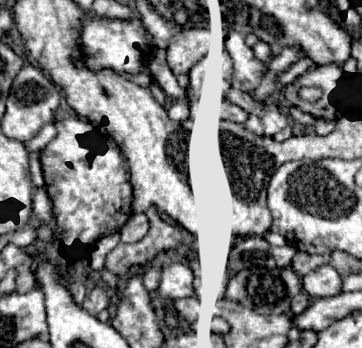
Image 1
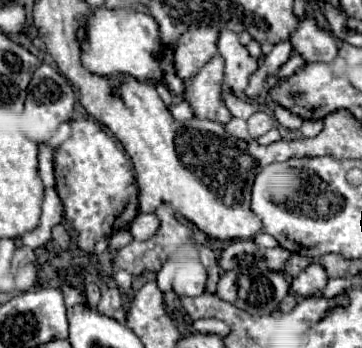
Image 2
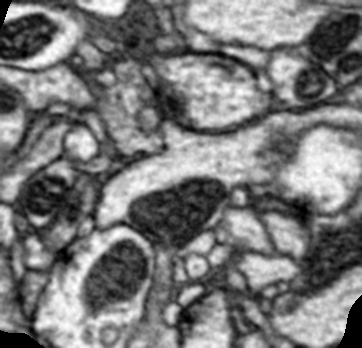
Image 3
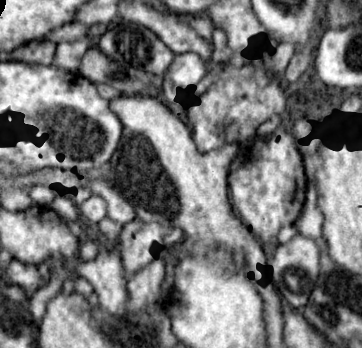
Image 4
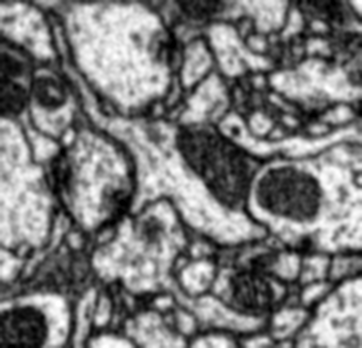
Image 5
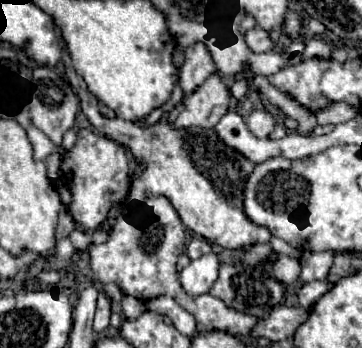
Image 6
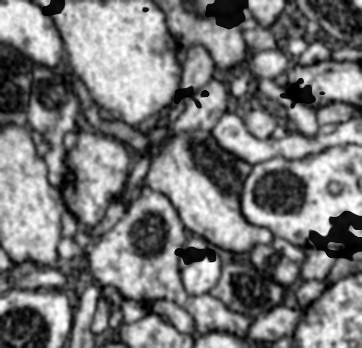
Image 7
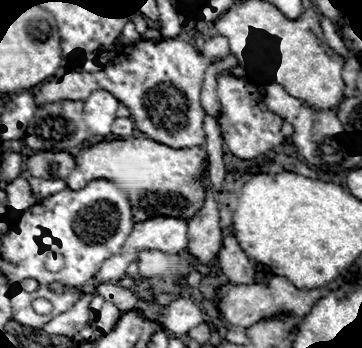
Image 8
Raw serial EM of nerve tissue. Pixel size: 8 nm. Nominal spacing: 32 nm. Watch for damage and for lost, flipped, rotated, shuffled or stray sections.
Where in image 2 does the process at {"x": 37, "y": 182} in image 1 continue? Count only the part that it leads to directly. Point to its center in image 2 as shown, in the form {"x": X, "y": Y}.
{"x": 46, "y": 156}

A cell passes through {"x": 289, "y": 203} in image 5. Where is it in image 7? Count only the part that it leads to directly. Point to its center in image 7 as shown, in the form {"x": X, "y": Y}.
{"x": 268, "y": 198}

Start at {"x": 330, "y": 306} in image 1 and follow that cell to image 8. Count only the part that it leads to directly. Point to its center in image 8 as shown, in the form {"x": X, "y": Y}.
{"x": 19, "y": 109}

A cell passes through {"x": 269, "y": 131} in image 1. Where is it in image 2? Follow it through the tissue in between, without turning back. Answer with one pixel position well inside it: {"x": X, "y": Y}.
{"x": 259, "y": 123}

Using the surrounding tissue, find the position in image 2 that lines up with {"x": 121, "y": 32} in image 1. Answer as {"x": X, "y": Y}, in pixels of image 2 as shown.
{"x": 132, "y": 31}

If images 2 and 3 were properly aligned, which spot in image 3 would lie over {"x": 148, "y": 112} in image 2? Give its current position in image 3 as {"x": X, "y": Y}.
{"x": 251, "y": 168}

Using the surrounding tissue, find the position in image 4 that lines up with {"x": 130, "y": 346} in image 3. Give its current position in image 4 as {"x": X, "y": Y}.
{"x": 2, "y": 161}

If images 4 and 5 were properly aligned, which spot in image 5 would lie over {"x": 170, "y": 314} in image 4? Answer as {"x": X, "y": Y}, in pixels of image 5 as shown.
{"x": 165, "y": 35}

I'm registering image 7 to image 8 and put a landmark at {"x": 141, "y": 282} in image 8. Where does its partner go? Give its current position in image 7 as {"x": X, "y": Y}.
{"x": 281, "y": 117}

